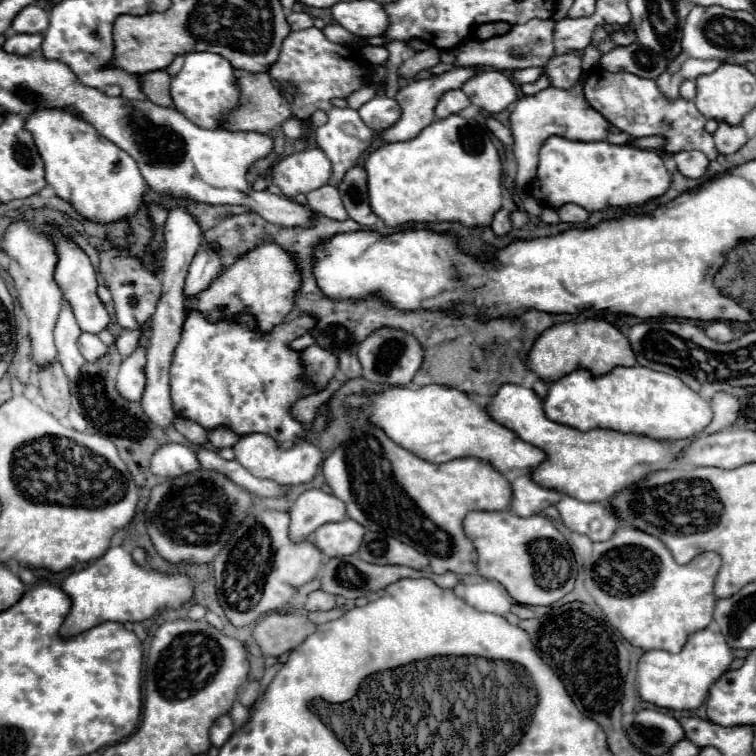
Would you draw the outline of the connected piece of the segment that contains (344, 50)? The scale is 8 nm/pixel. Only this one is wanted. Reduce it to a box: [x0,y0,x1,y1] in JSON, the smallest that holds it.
[269,28,373,120]

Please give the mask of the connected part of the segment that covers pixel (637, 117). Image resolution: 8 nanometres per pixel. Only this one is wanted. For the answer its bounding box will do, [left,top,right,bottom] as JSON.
[583,68,719,160]

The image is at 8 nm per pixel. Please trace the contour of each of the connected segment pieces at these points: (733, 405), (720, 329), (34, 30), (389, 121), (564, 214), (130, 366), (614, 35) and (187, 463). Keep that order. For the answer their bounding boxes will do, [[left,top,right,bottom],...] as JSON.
[[701,392,741,434],[705,322,733,342],[11,5,49,34],[359,94,399,132],[557,204,589,224],[117,326,149,402],[609,30,635,46],[151,444,201,478]]

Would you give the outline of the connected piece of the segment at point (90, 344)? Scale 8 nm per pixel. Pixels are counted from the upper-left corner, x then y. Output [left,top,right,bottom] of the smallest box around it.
[79,332,107,362]

